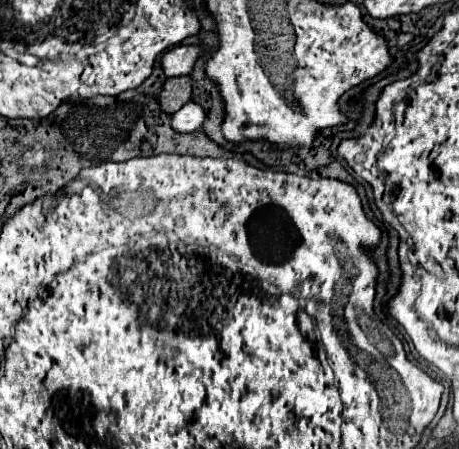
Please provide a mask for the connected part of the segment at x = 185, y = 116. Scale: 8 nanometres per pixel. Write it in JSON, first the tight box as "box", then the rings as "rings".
{"box":[171,103,205,133],"rings":[[[185,103],[177,113],[171,115],[171,125],[177,133],[193,133],[205,121],[205,111],[195,103]]]}

